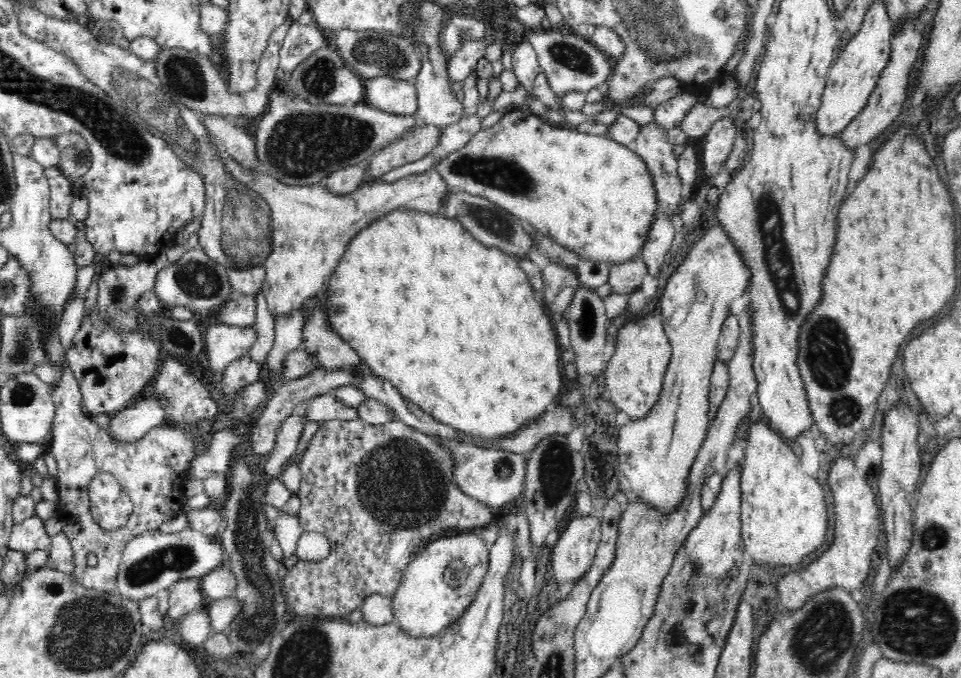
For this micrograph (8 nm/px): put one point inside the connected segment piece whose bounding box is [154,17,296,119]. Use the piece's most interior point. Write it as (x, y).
(188, 77)

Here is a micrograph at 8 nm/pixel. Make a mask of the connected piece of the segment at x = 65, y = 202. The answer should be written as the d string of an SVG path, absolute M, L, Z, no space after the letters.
M59 167L45 169L45 177L48 179L50 187L49 206L51 219L72 220L70 204L76 198L73 182Z

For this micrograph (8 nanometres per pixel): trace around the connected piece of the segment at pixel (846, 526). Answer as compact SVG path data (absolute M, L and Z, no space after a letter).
M838 458L830 466L828 474L830 492L834 498L836 508L836 526L834 526L834 544L822 552L810 566L788 572L786 578L778 582L779 601L777 607L780 611L791 611L793 608L803 607L803 604L810 600L816 593L827 591L832 588L844 589L850 595L854 590L863 588L870 572L870 562L874 548L878 544L878 534L883 532L883 520L880 518L880 509L876 504L876 494L868 485L868 482L860 476L858 468L850 458Z

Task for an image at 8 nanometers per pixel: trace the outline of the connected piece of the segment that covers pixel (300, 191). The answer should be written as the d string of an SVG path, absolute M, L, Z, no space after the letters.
M226 152L220 154L220 158L224 160L224 165L227 166L227 170L231 174L234 174L240 182L248 184L262 198L266 198L266 202L272 209L272 250L263 264L266 271L263 292L267 308L274 318L274 324L277 316L291 315L298 312L304 308L308 300L318 294L319 288L324 286L324 281L334 272L336 265L340 262L348 243L364 228L368 228L369 224L382 220L384 216L388 216L394 210L439 214L444 198L448 196L449 186L440 176L440 173L433 170L400 178L400 180L391 184L387 184L382 180L364 182L362 188L358 187L352 193L336 195L336 193L328 191L328 188L324 188L322 184L318 183L286 186L286 184L276 180L276 177L272 177L267 173L252 175L248 171L244 171Z

